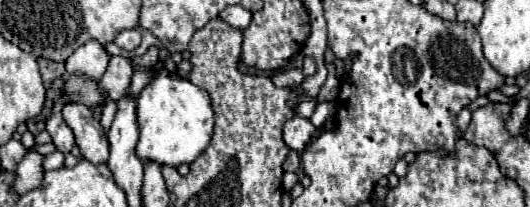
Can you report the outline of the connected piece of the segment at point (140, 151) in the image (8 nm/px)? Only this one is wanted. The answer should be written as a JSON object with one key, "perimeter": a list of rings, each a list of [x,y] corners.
{"perimeter":[[[157,74],[151,84],[147,84],[141,94],[135,100],[137,104],[137,126],[139,126],[139,142],[135,148],[135,154],[141,162],[155,162],[159,166],[181,166],[191,164],[207,146],[213,134],[213,108],[207,92],[197,88],[185,78],[173,78],[173,76],[161,76]]]}

